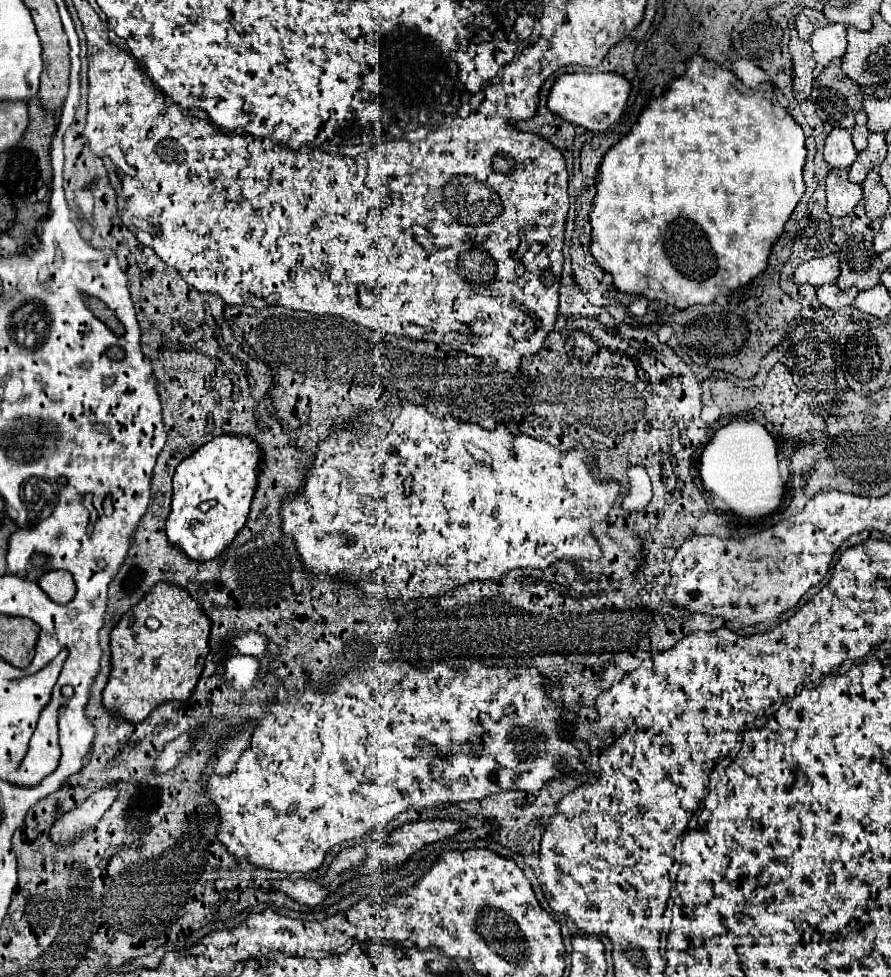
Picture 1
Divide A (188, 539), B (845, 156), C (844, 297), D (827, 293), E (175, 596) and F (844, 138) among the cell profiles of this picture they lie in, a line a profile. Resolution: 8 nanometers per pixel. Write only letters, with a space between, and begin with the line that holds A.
A
B F
C D
E

